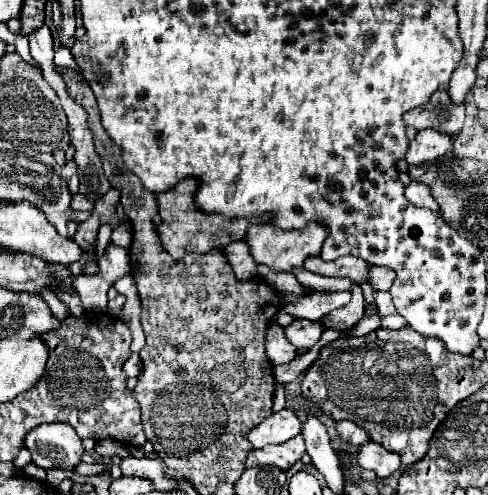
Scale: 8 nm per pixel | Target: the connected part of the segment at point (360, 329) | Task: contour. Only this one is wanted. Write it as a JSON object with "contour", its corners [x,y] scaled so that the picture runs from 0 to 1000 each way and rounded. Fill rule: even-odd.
{"contour":[[[777,636],[744,640],[744,644],[740,644],[723,665],[719,665],[715,677],[752,677],[752,673],[777,665],[777,661],[781,661],[781,640],[777,640]]]}

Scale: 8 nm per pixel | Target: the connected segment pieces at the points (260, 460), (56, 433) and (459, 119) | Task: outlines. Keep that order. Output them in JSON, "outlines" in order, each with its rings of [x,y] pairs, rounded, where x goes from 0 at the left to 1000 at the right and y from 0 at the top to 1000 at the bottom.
{"outlines":[[[[609,879],[580,899],[547,899],[539,907],[514,907],[514,919],[506,919],[502,943],[564,939],[580,952],[592,952],[596,939],[621,923],[621,915],[625,915],[625,895],[621,895],[621,883]]],[[[92,855],[51,883],[68,935],[84,947],[145,952],[166,935],[170,899],[154,867],[137,855]]],[[[895,184],[879,208],[850,216],[826,232],[830,253],[863,261],[891,261],[916,273],[936,273],[953,244],[953,212],[928,212],[916,184]]]]}

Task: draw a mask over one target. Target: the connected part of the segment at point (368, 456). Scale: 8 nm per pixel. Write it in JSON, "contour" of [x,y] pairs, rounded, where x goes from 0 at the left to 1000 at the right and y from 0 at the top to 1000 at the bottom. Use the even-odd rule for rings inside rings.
{"contour":[[[752,891],[736,903],[732,939],[736,939],[736,947],[768,952],[777,968],[793,968],[822,943],[822,927],[814,915],[793,911],[785,899],[777,899],[768,891]]]}

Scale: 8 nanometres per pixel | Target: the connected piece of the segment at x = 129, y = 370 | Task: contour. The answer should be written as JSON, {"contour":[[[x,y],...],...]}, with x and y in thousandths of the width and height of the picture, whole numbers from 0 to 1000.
{"contour":[[[270,713],[264,725],[254,733],[252,747],[260,756],[260,762],[281,762],[289,741],[283,739],[289,733],[283,713]]]}

